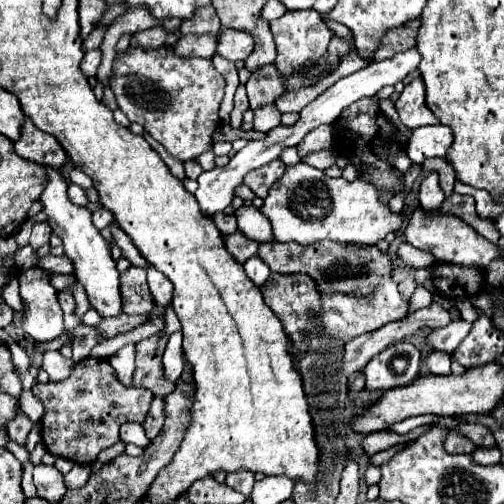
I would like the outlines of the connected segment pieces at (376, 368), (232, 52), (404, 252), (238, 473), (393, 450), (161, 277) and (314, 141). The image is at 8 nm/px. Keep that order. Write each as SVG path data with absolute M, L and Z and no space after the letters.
M395 342L373 356L363 368L367 390L389 390L407 386L419 376L421 352L411 342Z
M221 30L217 36L217 54L237 62L245 60L253 50L253 38L251 34L243 30Z
M401 242L399 248L397 248L397 258L401 262L405 262L407 266L413 266L413 268L429 268L433 264L433 256L429 252L423 252L423 250L417 250L413 248L411 244L407 242Z
M235 470L235 472L229 472L229 474L227 474L227 480L225 480L225 484L227 484L229 488L241 492L245 498L251 496L253 482L255 482L255 478L253 478L253 472L249 472L249 470Z
M395 444L387 450L380 451L369 457L368 463L372 466L382 466L386 464L397 452L401 450L403 444Z
M149 266L149 268L147 268L147 280L149 280L151 294L153 294L153 298L155 298L155 304L159 304L159 306L171 304L173 284L165 278L165 274L161 274L161 272L157 272L153 266Z
M319 126L317 130L311 130L301 144L297 144L299 158L305 158L311 152L319 152L325 148L331 148L335 140L335 128L333 126Z

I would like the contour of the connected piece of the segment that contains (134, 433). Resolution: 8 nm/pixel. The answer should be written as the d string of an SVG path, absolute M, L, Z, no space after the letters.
M125 424L125 426L121 426L121 442L125 442L125 444L131 442L131 444L137 444L137 446L143 446L143 448L147 448L147 444L149 444L141 424Z

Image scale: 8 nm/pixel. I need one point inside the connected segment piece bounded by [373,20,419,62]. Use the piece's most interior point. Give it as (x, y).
(402, 38)

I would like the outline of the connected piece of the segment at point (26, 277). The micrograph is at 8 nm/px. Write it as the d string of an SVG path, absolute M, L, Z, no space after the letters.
M33 266L19 274L19 286L27 306L23 330L31 338L59 338L65 328L57 290L51 286L51 272Z

